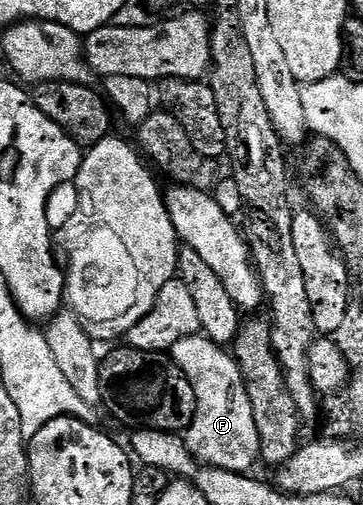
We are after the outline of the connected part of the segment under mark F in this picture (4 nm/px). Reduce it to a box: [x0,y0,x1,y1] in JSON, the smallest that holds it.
[168,335,260,473]

